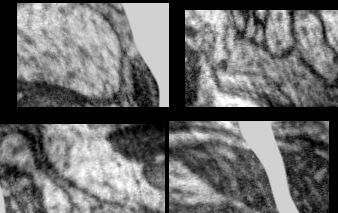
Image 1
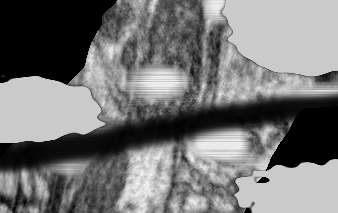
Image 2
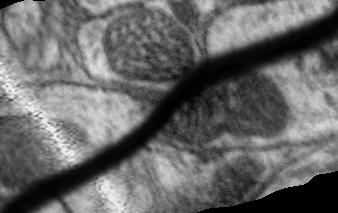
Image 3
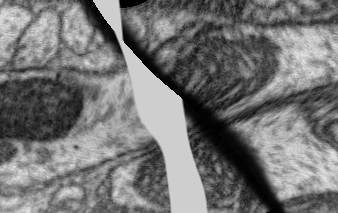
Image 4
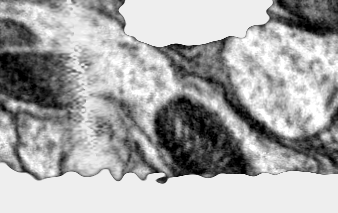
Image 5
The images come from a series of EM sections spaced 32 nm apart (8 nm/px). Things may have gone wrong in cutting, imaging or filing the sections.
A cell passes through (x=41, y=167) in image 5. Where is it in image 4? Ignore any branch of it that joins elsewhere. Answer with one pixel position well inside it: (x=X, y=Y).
(x=39, y=44)

